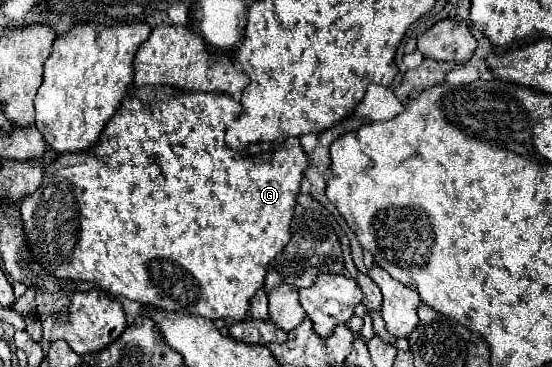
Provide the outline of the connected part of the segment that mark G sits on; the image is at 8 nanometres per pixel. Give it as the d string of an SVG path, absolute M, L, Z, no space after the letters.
M128 85L126 97L122 99L116 115L102 129L98 143L84 151L60 153L52 161L52 165L46 167L40 189L36 189L32 195L22 197L20 209L22 209L22 219L26 223L26 235L32 255L62 279L94 281L102 289L114 295L124 295L130 301L138 301L142 305L150 303L168 311L202 315L212 321L228 317L232 317L234 321L242 321L250 309L250 297L258 291L258 287L264 285L264 275L270 261L278 255L278 249L282 249L290 241L290 219L294 213L294 203L304 169L308 167L308 157L304 155L300 139L296 137L286 139L282 147L272 151L272 155L268 155L266 159L260 155L244 157L238 151L230 149L224 143L224 133L234 129L236 117L240 113L242 113L240 103L236 103L226 93L194 93L194 91L178 91L172 87Z

